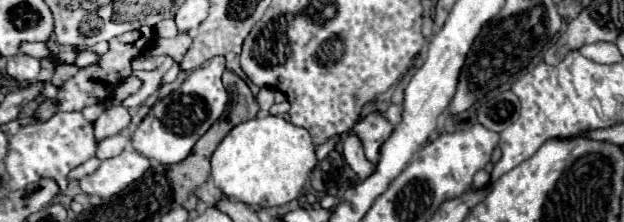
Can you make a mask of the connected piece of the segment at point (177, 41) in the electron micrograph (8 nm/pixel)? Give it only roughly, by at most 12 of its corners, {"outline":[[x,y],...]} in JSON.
{"outline":[[186,32],[174,38],[158,38],[150,54],[168,54],[176,62],[184,58],[192,44]]}

